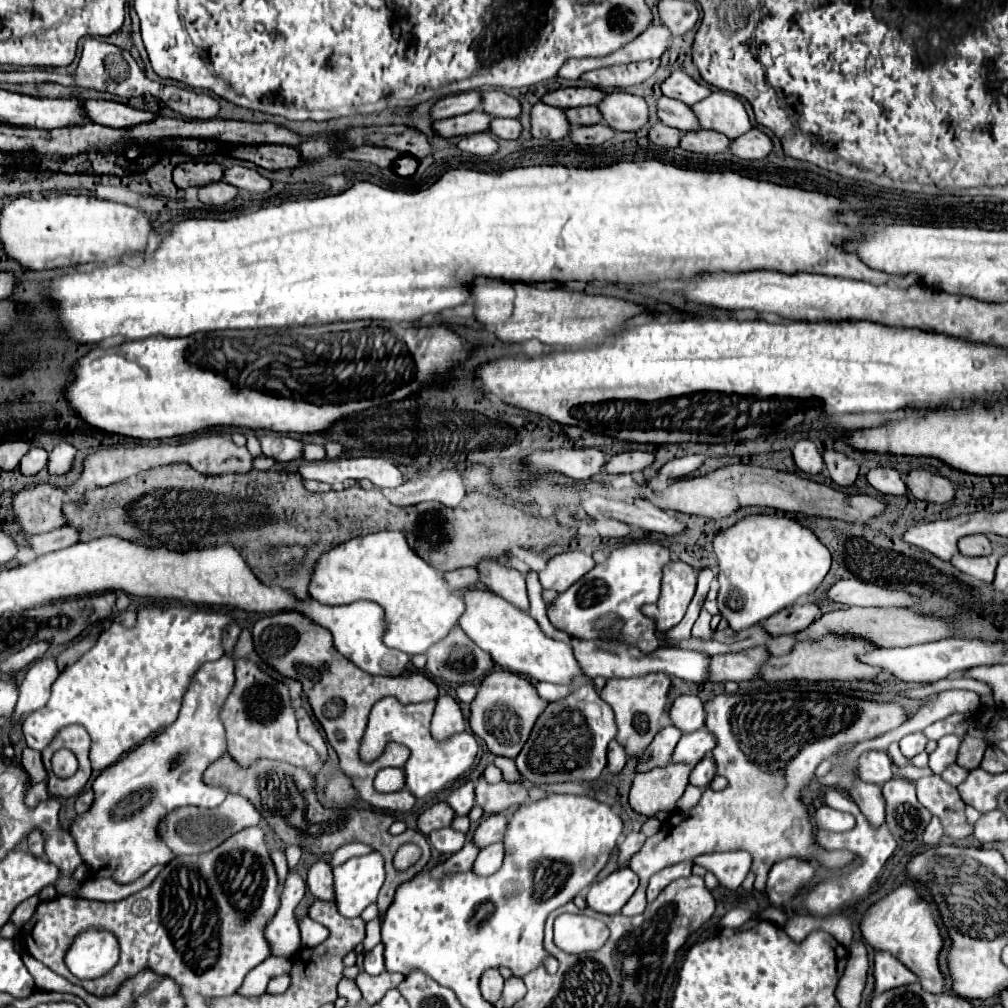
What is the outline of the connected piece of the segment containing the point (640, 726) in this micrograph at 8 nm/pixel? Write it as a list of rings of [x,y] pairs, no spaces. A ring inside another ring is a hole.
[[[651,672],[645,676],[633,676],[633,678],[611,678],[611,680],[607,680],[605,688],[599,692],[599,696],[615,712],[615,724],[617,724],[615,740],[621,742],[621,746],[627,752],[627,758],[639,762],[643,758],[649,742],[661,730],[659,720],[665,712],[669,688],[671,688],[671,678],[667,674]]]

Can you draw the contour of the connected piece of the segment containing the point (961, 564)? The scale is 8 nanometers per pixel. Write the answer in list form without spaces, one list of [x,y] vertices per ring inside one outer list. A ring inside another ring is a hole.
[[[955,554],[951,558],[951,564],[957,570],[989,584],[989,582],[993,582],[997,560],[999,560],[999,554],[989,554],[989,556],[983,556],[983,558],[969,558],[969,556],[963,556],[963,554]]]

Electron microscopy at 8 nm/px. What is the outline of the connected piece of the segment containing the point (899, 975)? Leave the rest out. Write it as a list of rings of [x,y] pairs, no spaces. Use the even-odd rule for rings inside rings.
[[[877,952],[875,954],[875,992],[885,992],[903,984],[919,982],[919,978],[893,954]]]

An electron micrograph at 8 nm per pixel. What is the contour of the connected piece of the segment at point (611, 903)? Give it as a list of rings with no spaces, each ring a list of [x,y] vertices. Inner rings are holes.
[[[629,866],[617,868],[601,882],[593,882],[589,886],[587,906],[601,914],[615,914],[633,896],[633,892],[637,890],[637,884],[639,884],[639,878]]]

